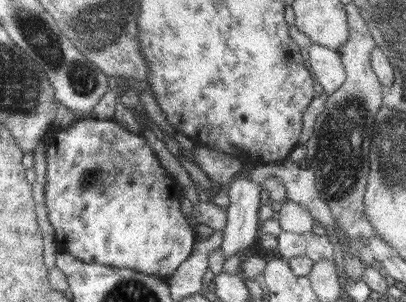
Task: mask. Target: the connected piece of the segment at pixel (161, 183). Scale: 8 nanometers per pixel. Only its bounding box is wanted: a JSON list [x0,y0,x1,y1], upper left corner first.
[45,117,198,281]

